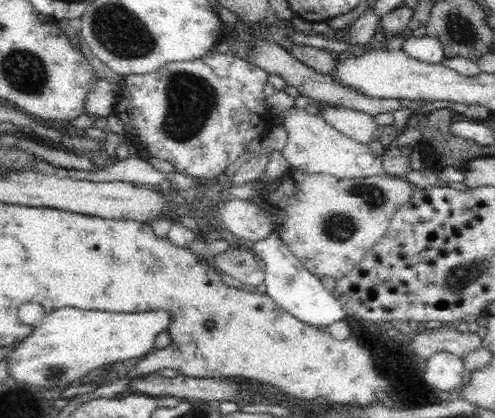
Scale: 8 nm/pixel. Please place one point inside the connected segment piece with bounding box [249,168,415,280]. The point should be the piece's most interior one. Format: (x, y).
(328, 224)

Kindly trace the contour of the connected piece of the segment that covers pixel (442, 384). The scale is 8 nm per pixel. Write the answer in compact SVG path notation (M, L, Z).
M438 351L427 358L426 369L424 372L424 380L426 384L434 386L434 388L440 388L444 392L454 391L454 388L458 385L464 385L466 382L466 369L463 365L463 359L446 351Z

